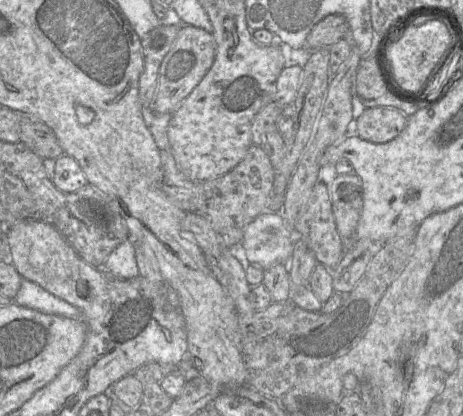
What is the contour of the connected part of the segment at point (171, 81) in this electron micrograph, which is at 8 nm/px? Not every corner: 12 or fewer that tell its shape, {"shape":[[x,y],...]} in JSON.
{"shape":[[180,25],[152,111],[173,113],[208,72],[212,33]]}

